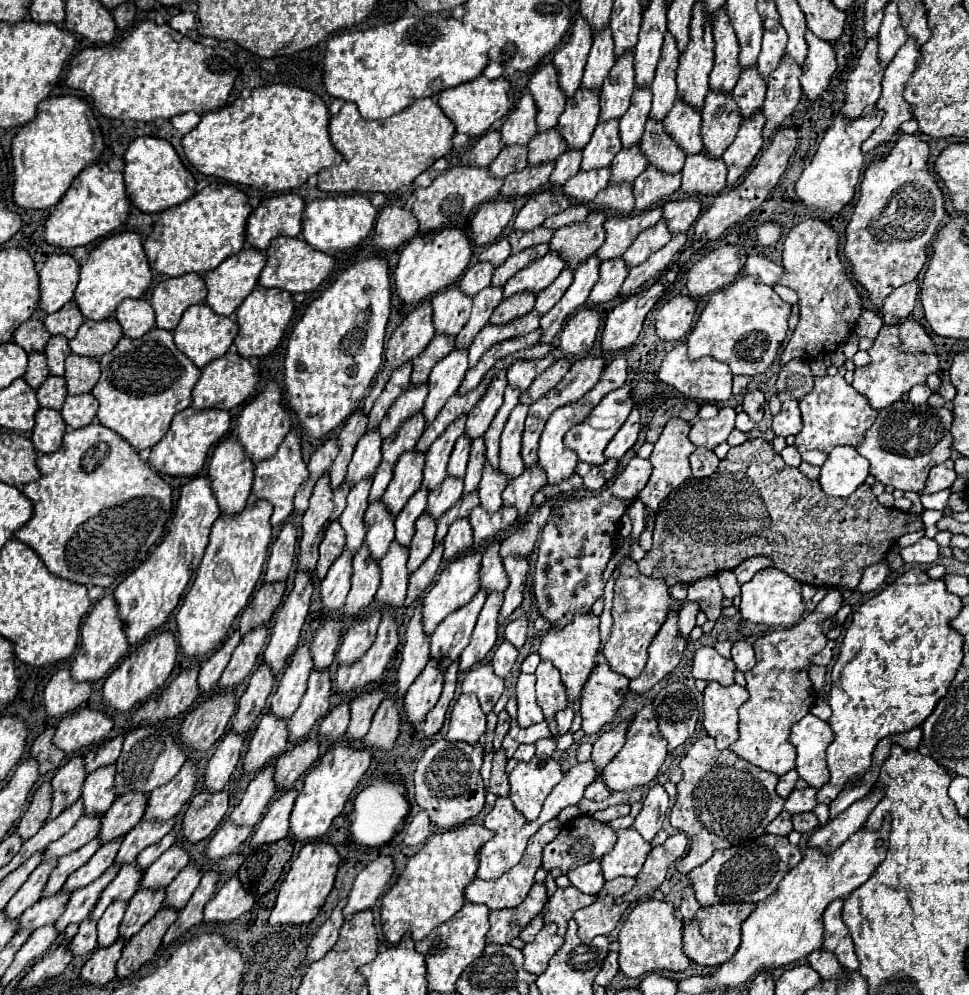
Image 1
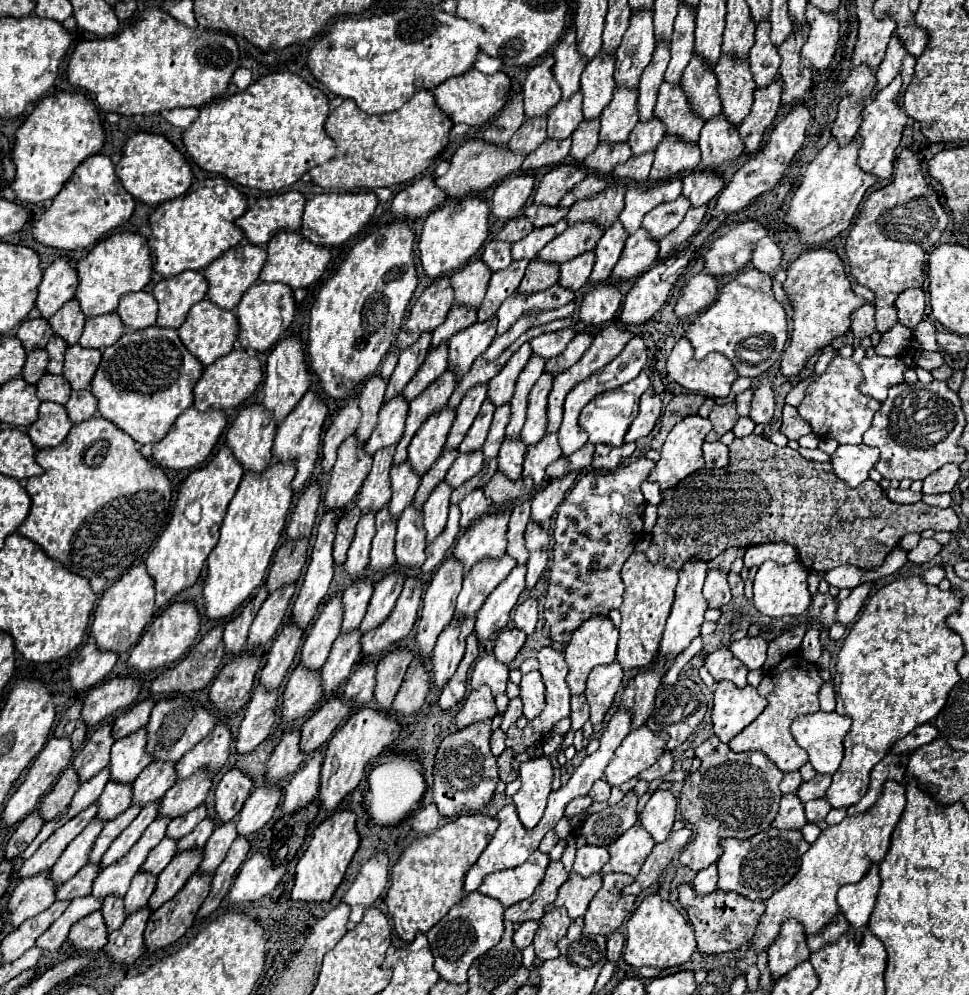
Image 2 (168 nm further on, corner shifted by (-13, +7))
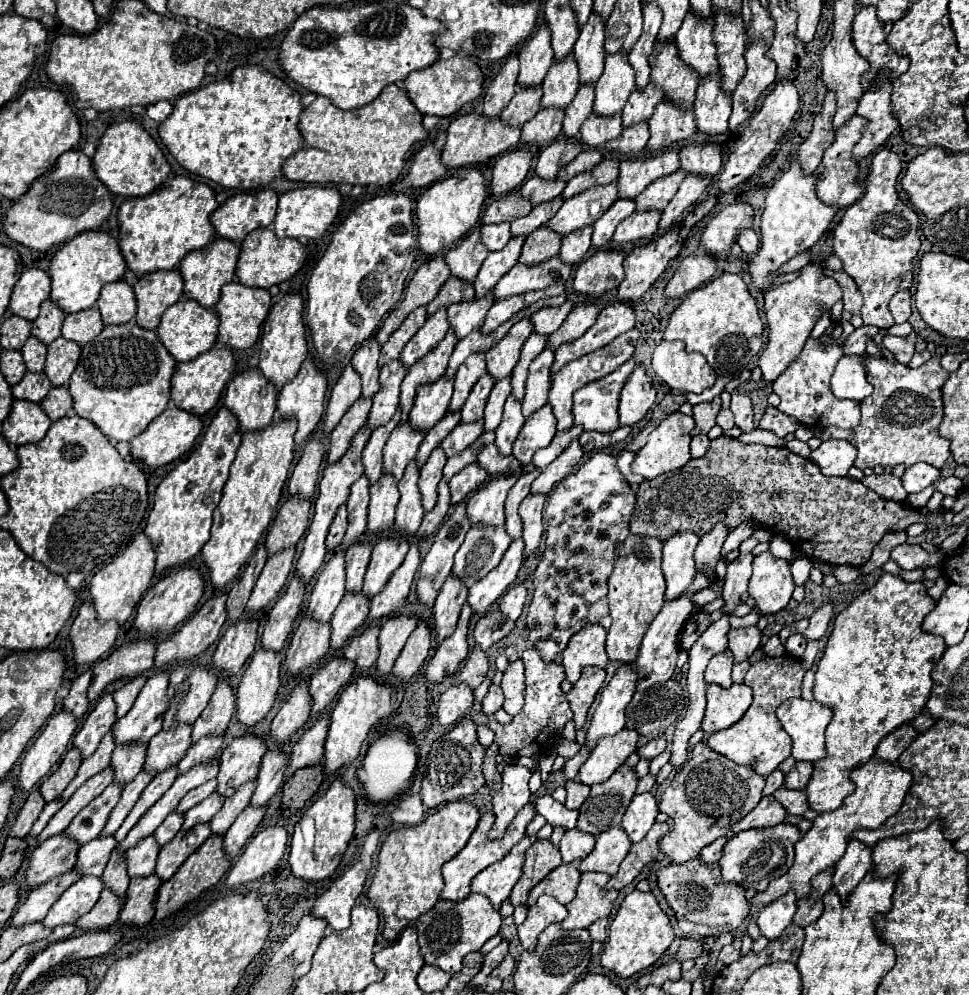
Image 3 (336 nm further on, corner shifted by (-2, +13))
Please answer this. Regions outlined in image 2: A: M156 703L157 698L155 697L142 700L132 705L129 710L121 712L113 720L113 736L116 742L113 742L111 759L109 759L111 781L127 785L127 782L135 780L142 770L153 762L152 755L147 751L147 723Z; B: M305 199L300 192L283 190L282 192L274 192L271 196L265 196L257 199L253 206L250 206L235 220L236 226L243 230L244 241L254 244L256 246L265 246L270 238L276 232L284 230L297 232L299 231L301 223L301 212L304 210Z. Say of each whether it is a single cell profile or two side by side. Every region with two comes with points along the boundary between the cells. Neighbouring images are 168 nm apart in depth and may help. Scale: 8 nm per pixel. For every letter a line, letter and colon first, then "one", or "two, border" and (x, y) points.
A: two, border (146, 725), (144, 724), (132, 733), (116, 739)
B: one

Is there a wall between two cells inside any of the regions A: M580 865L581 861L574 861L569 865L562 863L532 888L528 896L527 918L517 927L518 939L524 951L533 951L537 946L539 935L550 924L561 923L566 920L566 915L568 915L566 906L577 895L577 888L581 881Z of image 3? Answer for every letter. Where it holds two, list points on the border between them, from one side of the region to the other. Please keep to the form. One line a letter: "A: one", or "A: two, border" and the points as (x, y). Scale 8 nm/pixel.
A: two, border (528, 906), (532, 905), (541, 895), (547, 894), (552, 895), (565, 907)

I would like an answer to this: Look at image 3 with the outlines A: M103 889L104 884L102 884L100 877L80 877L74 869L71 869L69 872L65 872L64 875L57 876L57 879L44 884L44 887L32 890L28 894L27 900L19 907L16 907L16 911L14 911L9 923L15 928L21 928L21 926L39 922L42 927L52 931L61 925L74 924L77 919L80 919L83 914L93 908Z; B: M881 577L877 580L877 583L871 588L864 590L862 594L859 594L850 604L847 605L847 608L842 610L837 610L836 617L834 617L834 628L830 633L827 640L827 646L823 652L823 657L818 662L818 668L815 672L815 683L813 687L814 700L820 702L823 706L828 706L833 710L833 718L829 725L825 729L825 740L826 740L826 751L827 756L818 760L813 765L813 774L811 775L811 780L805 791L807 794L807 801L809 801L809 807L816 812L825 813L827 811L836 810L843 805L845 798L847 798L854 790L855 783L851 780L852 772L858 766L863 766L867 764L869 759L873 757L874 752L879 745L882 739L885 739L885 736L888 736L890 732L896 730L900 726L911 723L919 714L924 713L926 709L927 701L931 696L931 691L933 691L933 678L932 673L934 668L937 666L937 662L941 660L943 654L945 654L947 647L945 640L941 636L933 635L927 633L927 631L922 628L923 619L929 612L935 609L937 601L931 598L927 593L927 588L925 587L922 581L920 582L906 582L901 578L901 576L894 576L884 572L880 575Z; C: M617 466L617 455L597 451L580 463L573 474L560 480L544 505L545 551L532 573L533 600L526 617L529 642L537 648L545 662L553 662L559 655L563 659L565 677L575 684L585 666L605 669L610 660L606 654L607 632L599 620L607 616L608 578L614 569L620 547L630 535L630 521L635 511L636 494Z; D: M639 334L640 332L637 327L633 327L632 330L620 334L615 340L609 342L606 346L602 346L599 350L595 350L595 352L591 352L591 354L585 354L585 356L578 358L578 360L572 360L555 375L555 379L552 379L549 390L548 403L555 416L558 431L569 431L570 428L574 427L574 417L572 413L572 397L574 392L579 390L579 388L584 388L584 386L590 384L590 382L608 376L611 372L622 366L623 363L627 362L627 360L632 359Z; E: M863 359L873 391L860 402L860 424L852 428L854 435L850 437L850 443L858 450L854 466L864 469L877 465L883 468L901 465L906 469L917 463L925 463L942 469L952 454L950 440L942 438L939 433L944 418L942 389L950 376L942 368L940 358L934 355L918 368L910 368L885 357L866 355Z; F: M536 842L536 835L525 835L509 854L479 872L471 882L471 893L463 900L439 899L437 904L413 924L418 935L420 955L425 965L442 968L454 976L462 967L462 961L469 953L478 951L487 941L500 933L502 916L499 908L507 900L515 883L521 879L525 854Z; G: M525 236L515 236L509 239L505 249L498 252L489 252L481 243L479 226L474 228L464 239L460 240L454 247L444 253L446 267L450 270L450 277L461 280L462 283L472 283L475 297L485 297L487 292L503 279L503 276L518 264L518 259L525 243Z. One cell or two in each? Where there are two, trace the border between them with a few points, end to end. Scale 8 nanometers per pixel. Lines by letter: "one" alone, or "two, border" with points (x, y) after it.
A: two, border (79, 876), (52, 904), (40, 920), (41, 922)
B: one
C: two, border (598, 623), (582, 625), (568, 639), (561, 654)
D: one
E: one
F: two, border (471, 892), (483, 894), (497, 911)
G: two, border (490, 252), (484, 258), (472, 282)

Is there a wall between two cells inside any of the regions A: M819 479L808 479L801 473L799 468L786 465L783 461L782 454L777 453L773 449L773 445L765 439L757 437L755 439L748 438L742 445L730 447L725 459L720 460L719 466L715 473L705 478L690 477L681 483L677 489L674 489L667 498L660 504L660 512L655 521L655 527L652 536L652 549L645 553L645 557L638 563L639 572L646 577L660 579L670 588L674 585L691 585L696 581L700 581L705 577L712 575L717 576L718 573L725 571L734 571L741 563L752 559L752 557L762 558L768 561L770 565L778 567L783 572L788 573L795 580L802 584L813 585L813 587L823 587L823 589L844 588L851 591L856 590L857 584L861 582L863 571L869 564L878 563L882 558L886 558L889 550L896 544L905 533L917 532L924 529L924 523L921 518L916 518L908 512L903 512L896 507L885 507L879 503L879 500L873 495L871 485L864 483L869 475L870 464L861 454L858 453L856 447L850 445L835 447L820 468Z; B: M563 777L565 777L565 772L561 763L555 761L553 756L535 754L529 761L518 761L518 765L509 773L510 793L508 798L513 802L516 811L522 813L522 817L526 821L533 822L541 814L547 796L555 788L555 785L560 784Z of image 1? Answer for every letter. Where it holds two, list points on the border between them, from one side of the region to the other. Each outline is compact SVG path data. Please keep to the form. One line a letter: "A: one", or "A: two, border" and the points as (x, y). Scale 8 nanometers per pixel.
A: two, border (818, 479), (825, 493), (839, 497), (851, 494), (863, 481)
B: one

